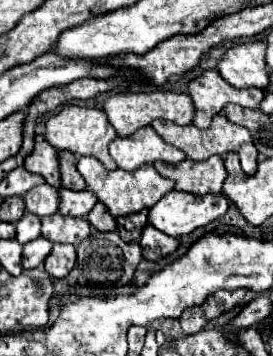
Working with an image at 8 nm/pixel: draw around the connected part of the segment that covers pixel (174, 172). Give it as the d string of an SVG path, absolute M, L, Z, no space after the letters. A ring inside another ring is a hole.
M211 156L201 162L189 158L179 164L155 162L155 168L161 176L175 180L177 190L191 194L219 194L227 178L221 156Z

